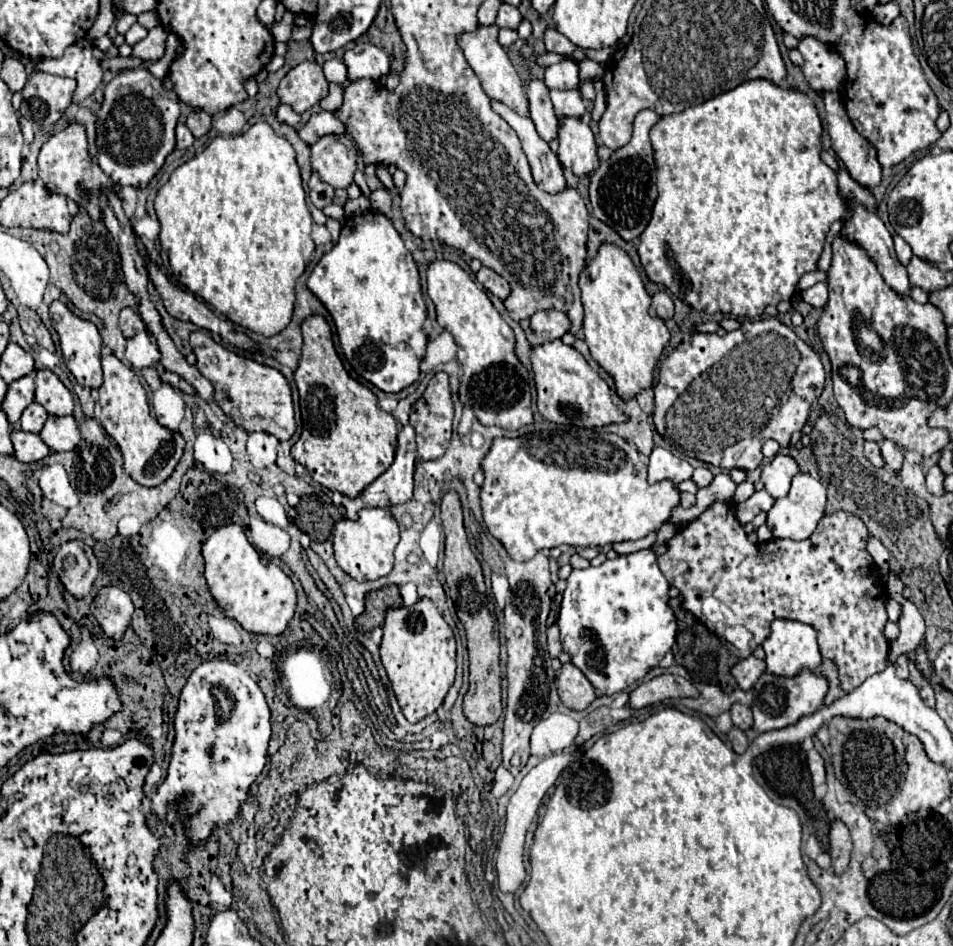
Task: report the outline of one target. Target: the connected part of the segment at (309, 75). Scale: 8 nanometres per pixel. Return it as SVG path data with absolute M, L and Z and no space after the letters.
M312 61L298 63L292 67L278 85L280 103L290 105L296 113L308 111L328 93L328 81L324 79L322 67Z

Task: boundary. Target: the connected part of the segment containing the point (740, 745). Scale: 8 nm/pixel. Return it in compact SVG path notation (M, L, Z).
M732 727L730 731L728 731L728 739L730 739L730 743L732 743L732 749L734 749L734 753L744 753L746 751L746 747L748 747L748 739L746 739L746 735L744 735L744 731L740 731L740 729L736 729L736 727Z

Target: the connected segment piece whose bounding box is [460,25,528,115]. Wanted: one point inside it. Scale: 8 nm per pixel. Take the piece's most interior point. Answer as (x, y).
(485, 55)

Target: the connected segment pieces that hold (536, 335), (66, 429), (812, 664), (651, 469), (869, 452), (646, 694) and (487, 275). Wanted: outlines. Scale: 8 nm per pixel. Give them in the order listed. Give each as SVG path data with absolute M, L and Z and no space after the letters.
M536 311L530 319L530 327L528 327L528 343L532 347L544 345L548 341L560 339L570 327L570 319L568 315L564 315L562 311Z
M50 415L40 431L40 437L52 451L70 451L80 441L78 423L70 415L68 417L52 417Z
M778 619L772 623L772 633L762 647L766 651L766 671L772 675L794 677L802 669L816 671L822 663L816 629L800 621Z
M654 447L648 463L648 483L658 483L664 479L670 479L674 483L680 483L684 479L692 477L692 465L684 459L678 459L668 449Z
M868 441L866 447L864 447L864 453L866 453L868 461L870 461L874 467L882 467L882 465L884 465L884 459L882 459L882 455L880 455L880 447L878 447L878 443Z
M660 675L654 677L646 683L640 683L628 699L628 707L630 709L642 709L648 705L654 705L662 699L670 699L670 697L696 697L698 691L696 687L686 681L684 677L676 677L676 675Z
M482 267L482 269L476 273L476 279L478 279L478 283L482 283L484 289L488 289L492 295L496 295L496 297L500 297L500 299L506 299L506 297L508 297L508 291L510 291L508 281L502 279L496 271Z

